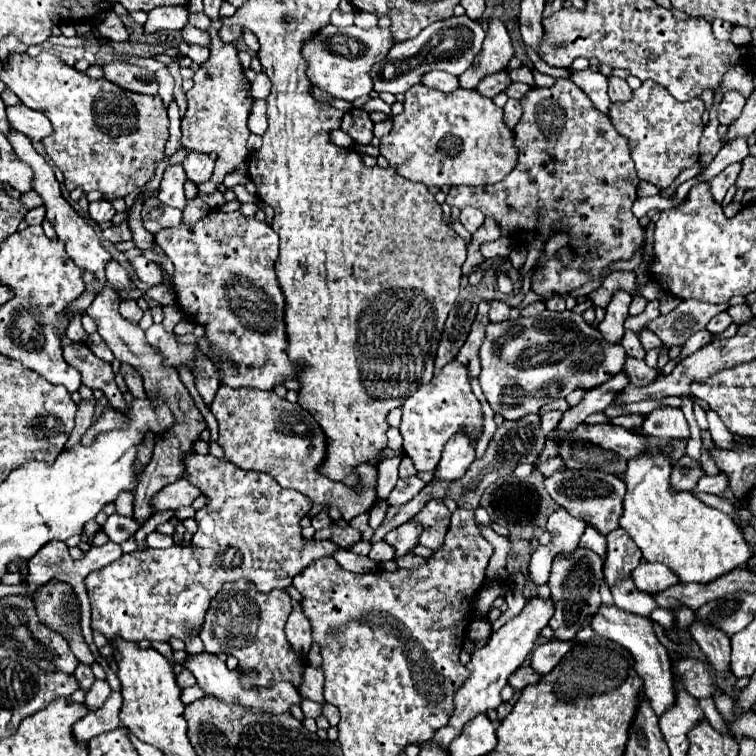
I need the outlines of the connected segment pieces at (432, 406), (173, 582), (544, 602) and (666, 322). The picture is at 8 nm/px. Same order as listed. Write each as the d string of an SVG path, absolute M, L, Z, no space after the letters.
M456 360L448 362L440 374L436 374L428 384L420 386L412 398L408 398L402 406L402 424L400 432L404 436L404 450L412 458L418 472L434 470L440 460L440 448L462 428L472 438L482 436L482 406L472 394L468 370Z
M188 454L186 456L186 480L202 490L208 498L208 504L196 512L198 532L192 538L192 548L188 546L172 546L166 550L148 548L144 552L130 552L120 556L116 562L106 568L92 572L86 578L86 590L92 602L92 628L100 630L108 640L122 636L124 640L162 640L176 636L184 640L190 634L198 634L204 622L204 614L208 610L214 594L220 592L224 582L234 582L238 578L248 578L256 584L260 592L270 592L274 588L286 588L292 584L292 578L306 568L312 560L330 556L338 550L336 544L324 542L308 542L302 544L300 520L312 508L312 500L294 490L284 490L278 482L264 472L242 470L228 460L214 458L212 454Z
M540 596L530 598L518 616L508 620L498 632L494 632L490 636L490 642L486 648L472 654L470 662L466 664L466 668L470 670L470 676L468 676L466 684L456 692L456 698L454 698L454 706L456 706L454 714L450 716L450 722L434 734L434 738L432 738L434 742L448 746L456 736L460 736L460 728L464 728L464 724L468 720L472 720L472 716L478 716L480 712L486 712L490 708L498 708L502 704L500 692L506 686L508 676L526 662L528 654L534 648L534 642L536 642L540 630L544 626L548 626L552 612L554 612L554 602L550 596L548 598L540 598Z
M684 300L672 312L660 314L644 328L652 330L668 348L682 346L692 334L704 330L718 312L728 310L728 306L728 302L708 304L702 300Z

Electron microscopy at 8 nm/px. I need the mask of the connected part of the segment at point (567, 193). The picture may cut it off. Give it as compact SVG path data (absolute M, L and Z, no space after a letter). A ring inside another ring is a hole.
M556 78L554 86L550 88L532 88L522 96L522 118L514 128L514 144L518 150L518 162L516 168L496 184L488 186L452 186L446 202L456 208L466 208L474 206L480 208L486 216L494 216L500 226L502 226L502 236L516 238L524 246L530 246L536 238L542 238L544 242L552 238L550 228L562 228L570 230L570 248L574 250L574 260L568 268L564 268L554 256L552 260L546 262L544 268L536 272L532 278L532 290L540 294L544 300L548 300L554 294L568 294L588 280L594 280L601 276L602 270L618 260L629 260L642 244L644 230L638 224L638 218L632 214L632 204L638 198L636 186L638 186L638 176L636 168L630 158L630 148L628 148L628 138L620 136L616 128L612 128L612 122L606 114L594 108L590 98L568 78ZM585 264L589 272L581 270Z

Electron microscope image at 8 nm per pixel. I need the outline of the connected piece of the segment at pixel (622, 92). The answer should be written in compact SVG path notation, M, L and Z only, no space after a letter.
M608 76L608 96L612 102L624 102L624 100L630 100L632 90L626 84L626 80L616 78L616 76Z

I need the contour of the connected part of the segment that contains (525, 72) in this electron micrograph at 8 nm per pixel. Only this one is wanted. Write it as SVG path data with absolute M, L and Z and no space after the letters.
M520 66L520 68L516 68L516 70L510 70L510 68L508 68L508 74L512 76L512 82L524 82L524 84L534 86L532 70L530 70L530 68L526 68L526 66Z

